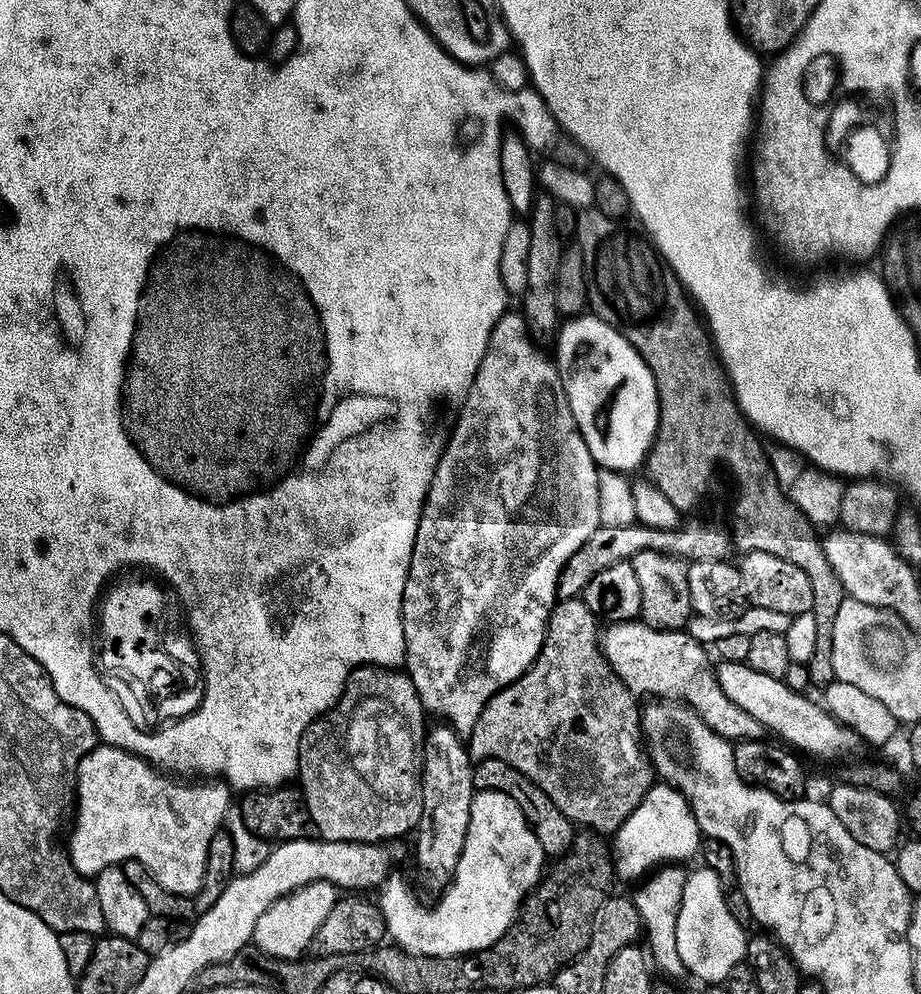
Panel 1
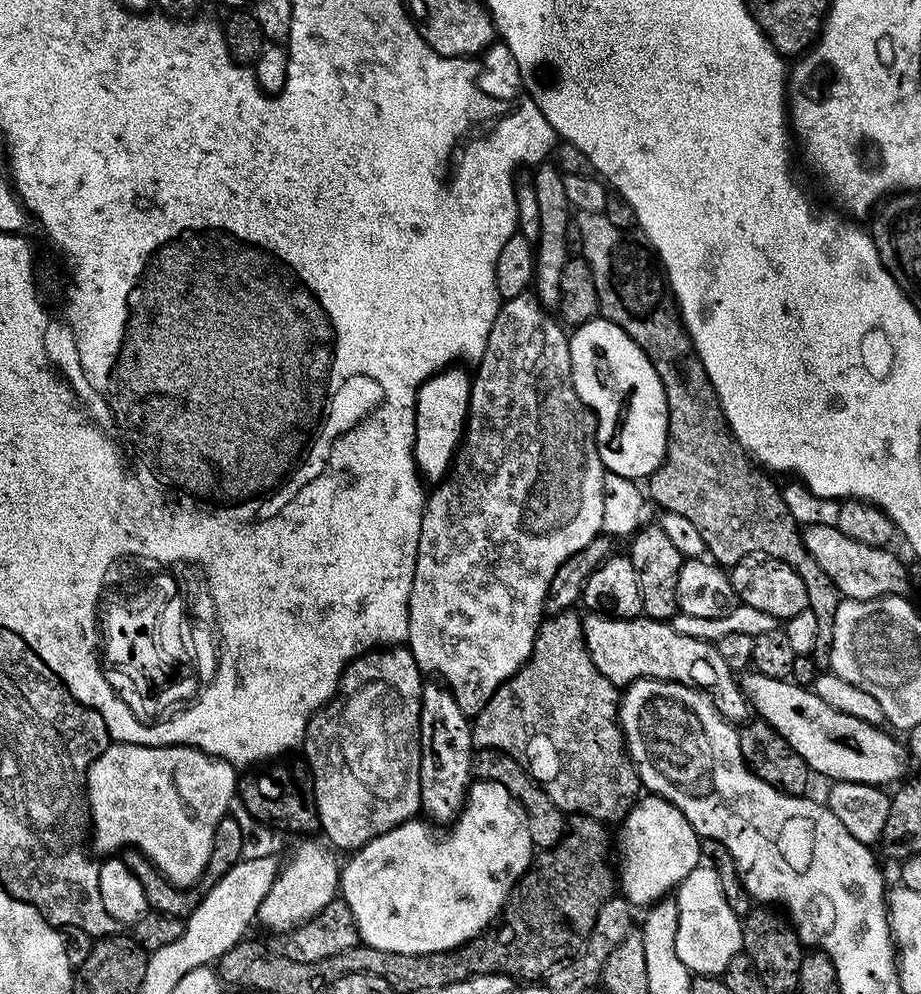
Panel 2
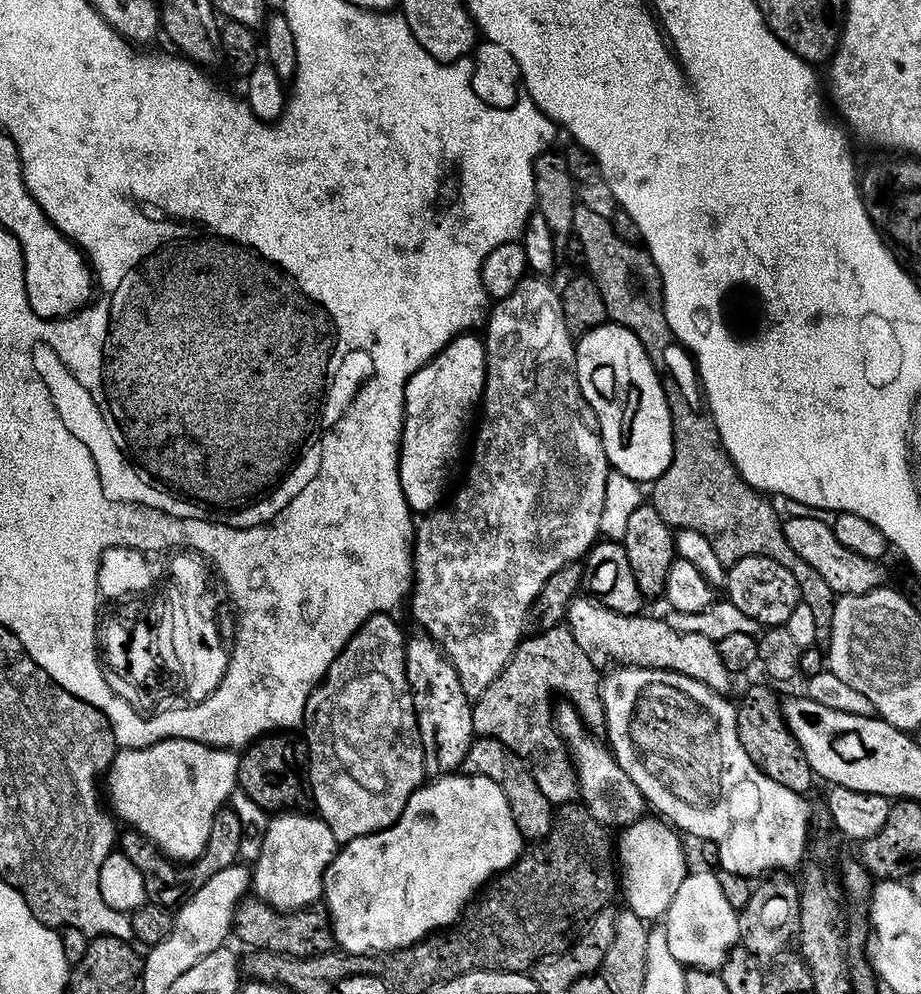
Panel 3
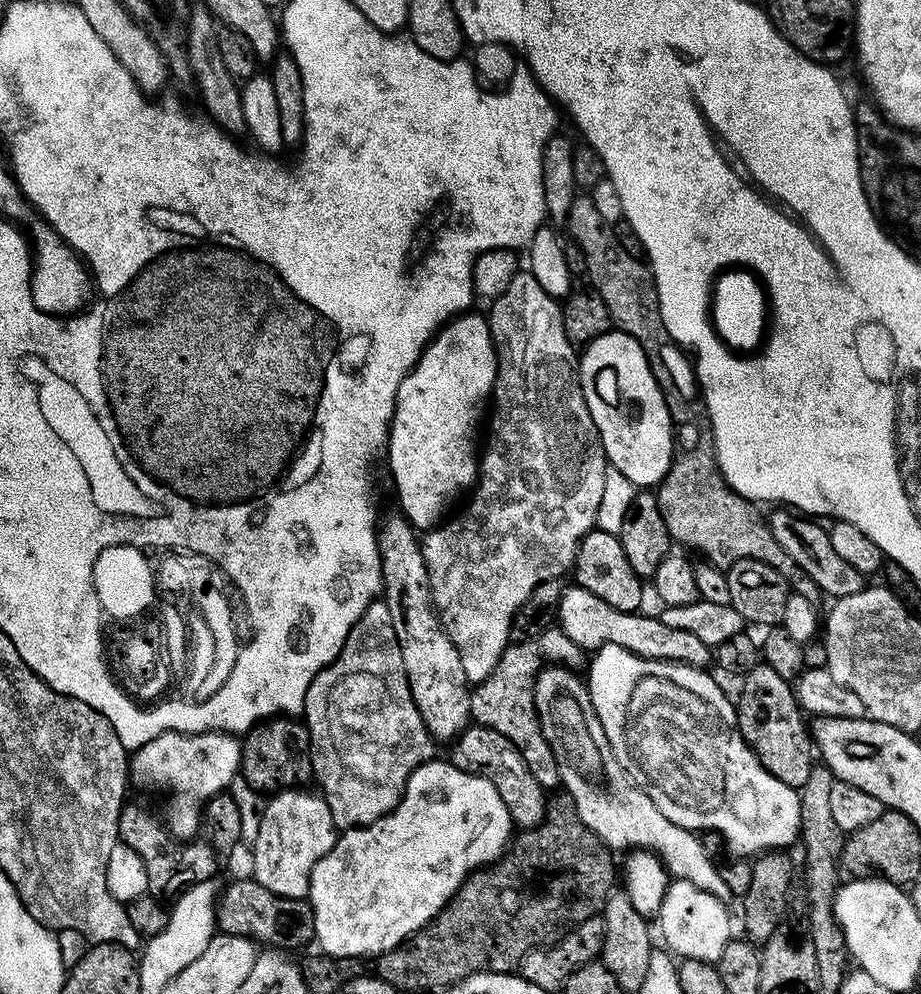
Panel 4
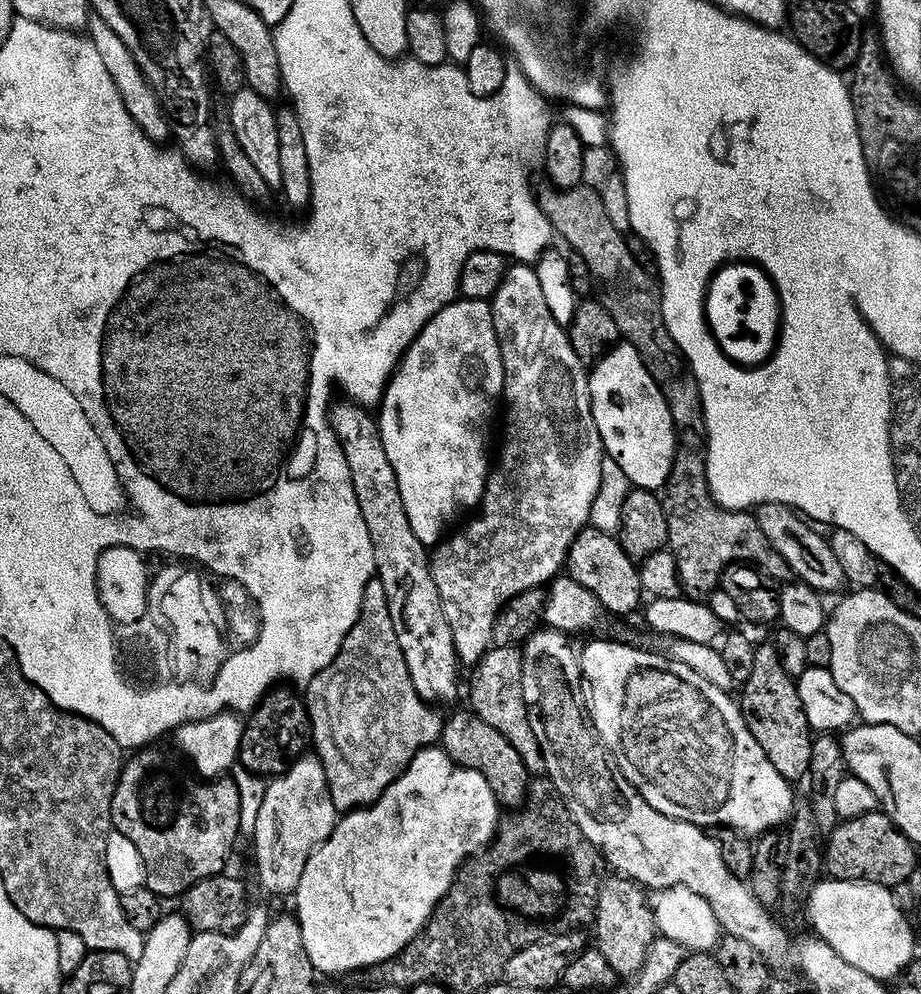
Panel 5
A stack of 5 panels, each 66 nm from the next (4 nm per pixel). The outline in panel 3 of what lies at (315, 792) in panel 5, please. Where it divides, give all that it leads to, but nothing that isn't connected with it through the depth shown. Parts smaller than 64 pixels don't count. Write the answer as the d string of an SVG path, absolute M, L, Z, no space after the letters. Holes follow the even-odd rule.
M289 810L269 819L262 838L261 856L255 860L250 872L250 884L255 895L279 912L307 908L321 899L324 871L338 851L334 834L330 834L330 826L326 826L319 815L307 816L300 811Z

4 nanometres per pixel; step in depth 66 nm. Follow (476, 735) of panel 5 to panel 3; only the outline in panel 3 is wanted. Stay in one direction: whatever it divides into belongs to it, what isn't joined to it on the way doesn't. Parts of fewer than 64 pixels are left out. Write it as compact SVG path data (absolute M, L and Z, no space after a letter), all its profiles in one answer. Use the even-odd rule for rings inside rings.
M489 736L473 739L470 750L466 750L463 771L470 776L485 776L498 786L502 786L502 794L506 794L506 802L510 802L510 814L514 814L514 822L524 835L525 841L535 842L550 834L554 815L554 806L542 794L538 782L534 782L532 771L527 764L520 760L502 742Z

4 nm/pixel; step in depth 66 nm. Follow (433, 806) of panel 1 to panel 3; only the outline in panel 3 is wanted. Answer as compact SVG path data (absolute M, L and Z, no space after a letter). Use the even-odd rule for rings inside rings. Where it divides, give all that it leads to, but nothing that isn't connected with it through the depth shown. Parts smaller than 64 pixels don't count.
M423 634L407 641L404 659L408 661L408 685L422 738L424 770L429 777L447 776L463 769L466 750L476 736L470 697L462 690L458 670L454 670L440 646Z

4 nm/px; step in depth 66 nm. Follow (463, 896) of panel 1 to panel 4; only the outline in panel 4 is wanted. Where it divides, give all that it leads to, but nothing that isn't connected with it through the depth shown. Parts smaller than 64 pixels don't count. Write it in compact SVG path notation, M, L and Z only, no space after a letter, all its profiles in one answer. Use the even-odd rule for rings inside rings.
M433 758L418 765L414 774L410 774L404 787L404 796L393 812L378 818L378 822L373 824L341 831L336 837L336 845L316 862L314 870L310 874L310 886L306 899L312 905L314 930L316 931L314 940L317 945L320 943L319 951L323 955L333 958L353 958L352 956L364 956L367 952L370 954L369 957L375 958L381 952L397 948L409 936L415 936L425 924L431 923L441 909L448 905L453 894L460 889L460 884L467 878L469 872L475 872L478 868L496 863L504 855L513 836L514 825L506 810L506 802L502 802L502 798L498 798L498 790L494 790L494 786L490 786L490 782L486 782L486 778L458 770L447 759Z

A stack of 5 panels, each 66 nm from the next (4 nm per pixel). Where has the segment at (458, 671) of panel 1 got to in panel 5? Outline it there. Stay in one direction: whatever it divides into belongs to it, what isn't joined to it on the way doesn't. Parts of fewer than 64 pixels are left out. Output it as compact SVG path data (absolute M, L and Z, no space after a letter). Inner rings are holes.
M513 263L490 303L502 354L502 404L508 407L504 412L505 444L484 483L482 507L475 513L476 520L458 529L452 537L441 539L430 552L434 586L438 586L442 598L456 658L467 666L479 664L488 651L496 615L508 600L527 588L547 585L565 567L574 538L589 523L590 506L602 482L602 458L606 455L594 422L586 365L574 354L566 328L550 314L533 265Z

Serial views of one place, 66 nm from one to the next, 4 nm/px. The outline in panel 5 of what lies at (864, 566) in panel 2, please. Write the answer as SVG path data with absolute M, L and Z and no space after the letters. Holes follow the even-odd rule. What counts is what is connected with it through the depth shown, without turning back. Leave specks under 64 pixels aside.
M786 504L755 505L754 515L758 526L762 526L762 534L766 534L770 546L782 554L789 573L799 583L808 584L821 594L836 592L840 587L845 587L844 571L842 566L838 566L838 558L834 558L834 550L830 550L825 533L815 532L812 529L815 527L807 519L801 518Z

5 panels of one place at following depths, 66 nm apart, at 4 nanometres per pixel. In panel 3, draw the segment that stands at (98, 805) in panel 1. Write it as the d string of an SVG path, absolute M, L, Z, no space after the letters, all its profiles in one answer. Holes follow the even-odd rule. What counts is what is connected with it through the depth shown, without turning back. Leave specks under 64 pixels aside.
M166 738L145 748L120 748L106 773L106 804L113 817L131 831L141 832L169 860L195 862L206 850L214 818L229 803L229 796L238 788L239 755L227 748L211 748L208 744Z

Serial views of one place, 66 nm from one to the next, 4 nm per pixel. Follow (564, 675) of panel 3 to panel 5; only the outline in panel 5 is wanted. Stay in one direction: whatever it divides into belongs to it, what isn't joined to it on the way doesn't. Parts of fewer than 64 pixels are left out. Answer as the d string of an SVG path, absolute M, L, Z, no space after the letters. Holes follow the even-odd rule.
M489 647L479 664L471 669L472 681L468 684L468 700L471 711L476 713L482 722L494 726L514 750L518 750L518 758L527 766L529 773L544 772L542 750L538 746L538 738L534 738L534 730L530 730L530 718L526 714L526 702L522 698L522 682L520 681L521 649Z

